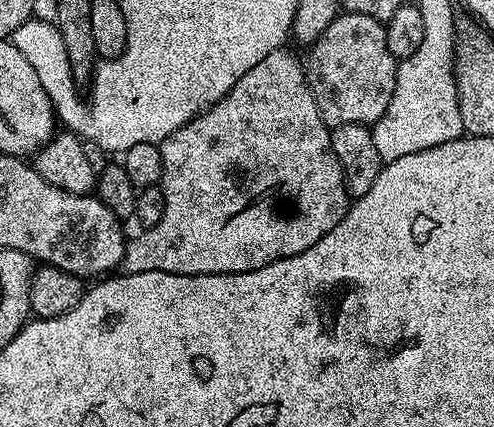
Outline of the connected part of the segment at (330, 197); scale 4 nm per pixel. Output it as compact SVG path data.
M289 48L273 50L256 64L256 68L244 72L240 80L215 106L195 116L188 124L184 124L172 136L168 136L160 145L162 148L161 188L164 192L164 216L160 216L160 224L147 226L141 232L129 239L126 251L122 257L121 269L127 274L136 272L172 272L173 274L243 274L256 268L264 268L281 258L296 256L304 252L304 248L312 248L320 236L328 236L340 220L344 220L347 210L352 205L352 199L346 192L344 172L340 168L340 160L336 160L336 152L332 152L330 143L331 127L320 116L320 108L316 108L314 93L310 91L310 81L306 79L303 59L297 58Z

